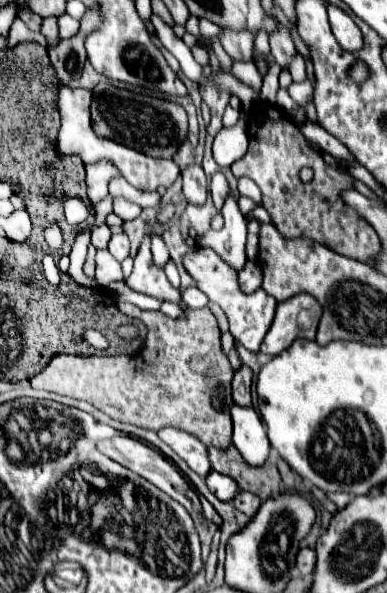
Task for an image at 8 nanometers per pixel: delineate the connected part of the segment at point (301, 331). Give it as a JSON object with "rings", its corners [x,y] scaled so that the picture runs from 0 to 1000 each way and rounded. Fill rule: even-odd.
{"rings":[[[765,496],[713,519],[708,543],[677,577],[682,597],[724,597],[765,570],[811,573],[832,533],[832,513],[806,496]]]}

